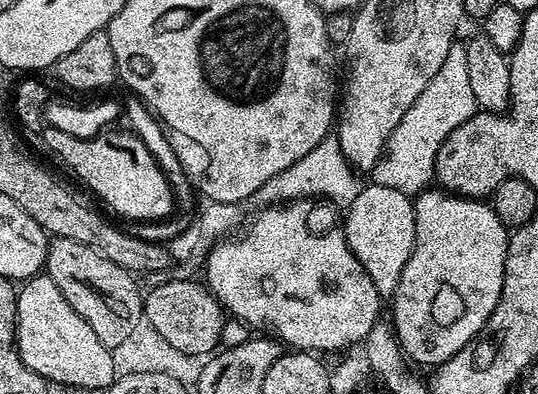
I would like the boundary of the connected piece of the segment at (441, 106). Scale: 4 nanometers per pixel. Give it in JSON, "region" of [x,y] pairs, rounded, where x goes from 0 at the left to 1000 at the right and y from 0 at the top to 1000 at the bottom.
{"region":[[[846,107],[838,127],[831,127],[831,147],[823,147],[823,168],[816,168],[809,198],[794,208],[786,239],[764,259],[764,279],[757,279],[742,320],[734,320],[727,350],[716,365],[716,386],[693,426],[691,464],[742,482],[762,503],[792,485],[809,457],[805,424],[816,371],[831,360],[838,330],[861,320],[861,310],[868,310],[868,299],[881,294],[888,279],[868,180],[864,112]]]}

